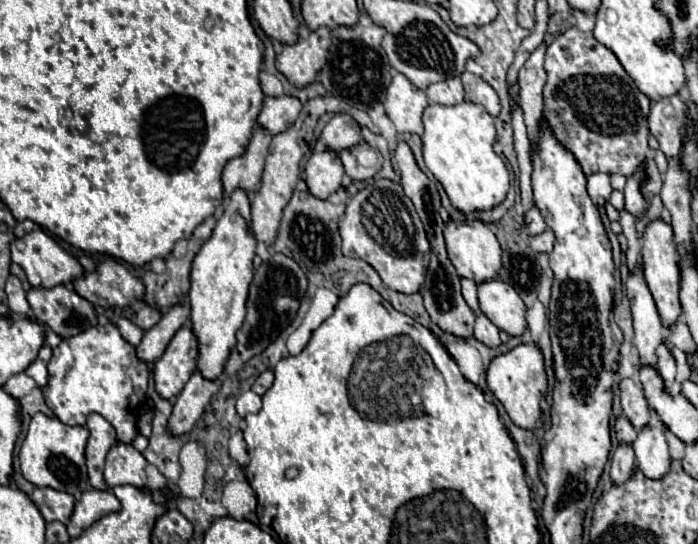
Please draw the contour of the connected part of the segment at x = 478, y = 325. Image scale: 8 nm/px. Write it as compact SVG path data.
M479 314L477 316L477 322L475 322L475 334L473 334L479 342L487 344L487 346L499 346L501 340L499 340L499 328L485 316L485 314Z

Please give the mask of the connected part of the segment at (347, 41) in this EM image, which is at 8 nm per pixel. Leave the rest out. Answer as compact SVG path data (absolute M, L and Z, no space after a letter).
M361 24L355 26L335 26L331 30L331 48L327 66L321 70L321 80L327 86L327 92L331 96L345 100L349 106L365 110L373 124L381 130L381 134L387 138L389 146L395 146L397 142L397 130L395 124L387 118L383 110L385 100L385 88L391 82L391 64L387 60L387 54L381 48L381 38L385 36L385 30L377 24L365 28Z

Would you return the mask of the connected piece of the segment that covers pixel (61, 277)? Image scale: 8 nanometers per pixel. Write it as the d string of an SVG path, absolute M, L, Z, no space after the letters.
M33 230L21 240L23 250L17 250L13 244L11 260L25 270L33 288L51 288L83 276L81 264L71 254L67 254L47 232Z

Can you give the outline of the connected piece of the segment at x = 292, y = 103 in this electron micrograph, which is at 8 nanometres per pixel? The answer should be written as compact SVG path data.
M275 96L275 98L265 98L261 114L257 118L257 122L267 128L271 134L283 132L287 130L295 118L299 116L301 110L301 102L293 96Z

